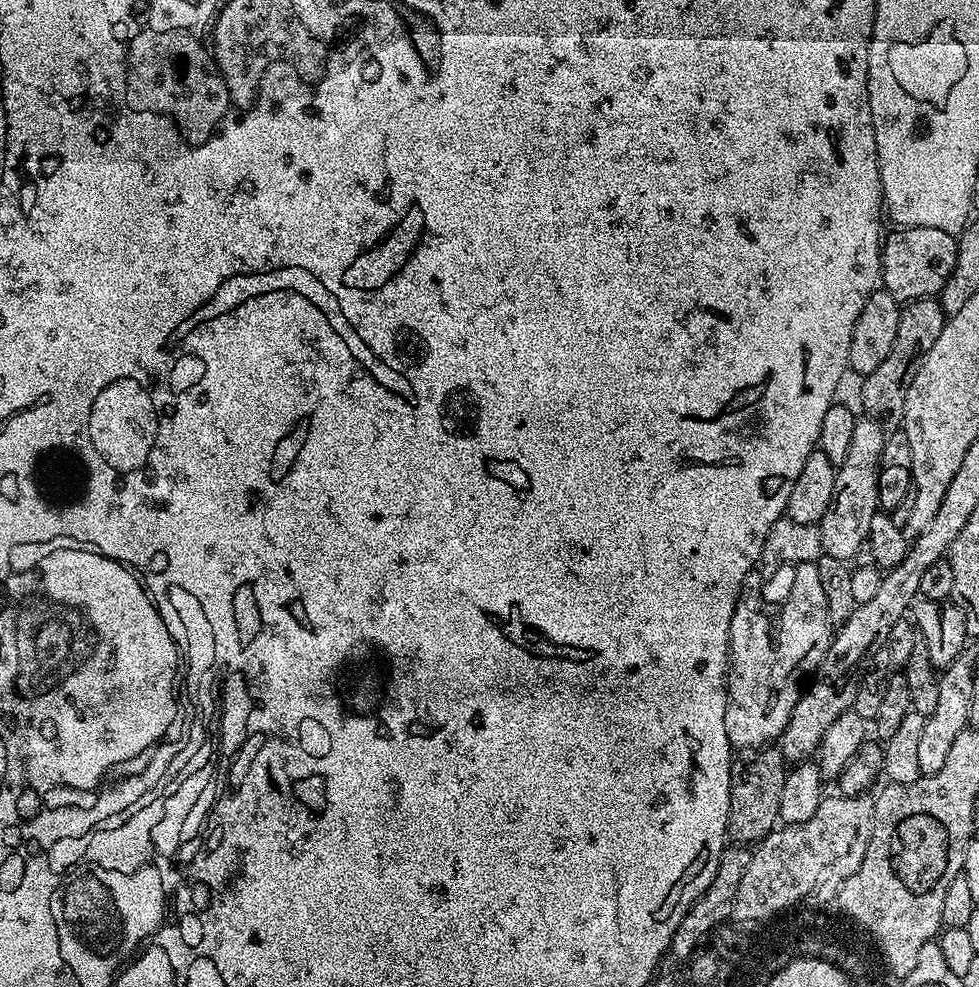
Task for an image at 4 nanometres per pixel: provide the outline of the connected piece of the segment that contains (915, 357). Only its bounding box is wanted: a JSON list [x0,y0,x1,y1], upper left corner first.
[860,296,946,430]

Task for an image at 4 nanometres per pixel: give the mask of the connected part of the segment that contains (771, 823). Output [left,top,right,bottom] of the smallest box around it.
[727,746,786,846]

